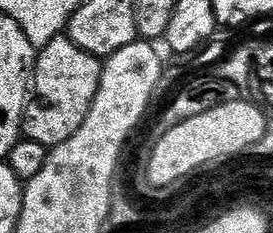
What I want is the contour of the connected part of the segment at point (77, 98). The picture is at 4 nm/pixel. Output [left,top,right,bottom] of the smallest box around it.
[22,35,103,147]

